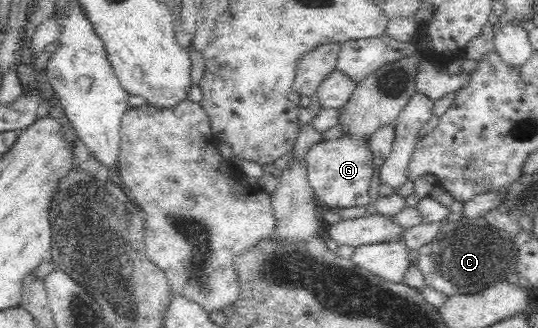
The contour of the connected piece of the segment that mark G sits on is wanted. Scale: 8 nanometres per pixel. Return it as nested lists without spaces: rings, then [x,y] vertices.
[[[416,51],[412,55],[400,58],[398,61],[393,61],[386,66],[379,67],[373,71],[363,81],[359,81],[351,100],[341,108],[338,124],[341,125],[342,134],[338,138],[324,140],[323,143],[317,143],[315,147],[305,155],[306,167],[309,184],[313,188],[315,197],[318,202],[327,205],[327,207],[337,207],[345,209],[345,207],[366,207],[367,203],[371,201],[369,197],[369,187],[371,185],[371,176],[374,174],[374,154],[369,145],[369,136],[382,125],[395,121],[396,117],[401,113],[411,101],[411,99],[418,93],[416,82],[420,73],[420,66],[425,62],[430,61],[433,68],[439,72],[447,72],[449,60],[444,58],[437,59],[429,58],[425,53]]]

